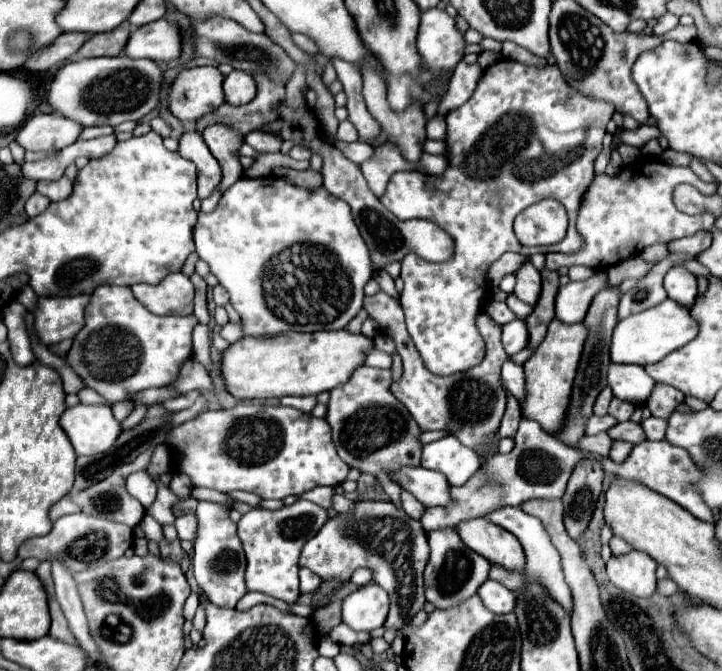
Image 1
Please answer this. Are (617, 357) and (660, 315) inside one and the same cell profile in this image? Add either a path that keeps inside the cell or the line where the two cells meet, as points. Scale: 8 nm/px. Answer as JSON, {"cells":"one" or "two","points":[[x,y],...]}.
{"cells":"one","points":[[637,333]]}

